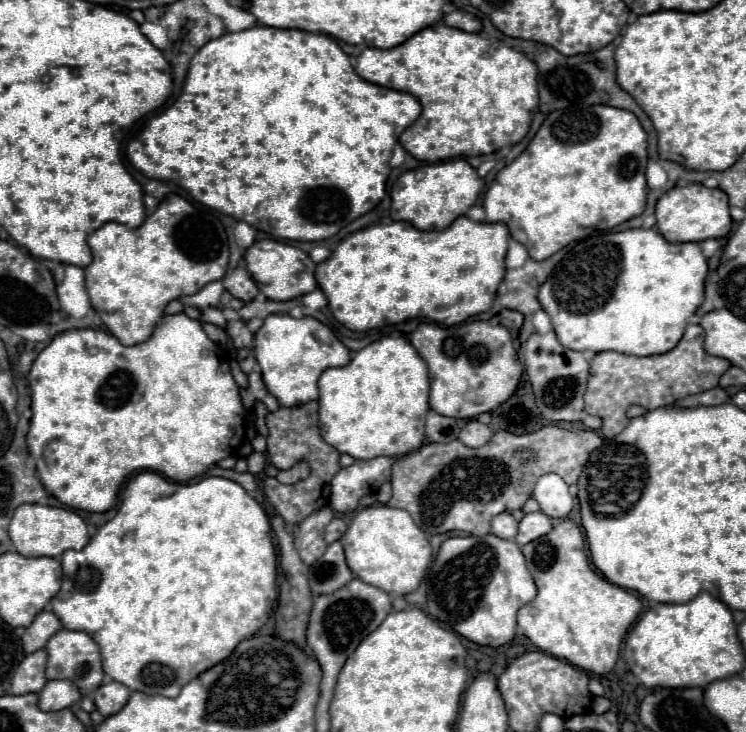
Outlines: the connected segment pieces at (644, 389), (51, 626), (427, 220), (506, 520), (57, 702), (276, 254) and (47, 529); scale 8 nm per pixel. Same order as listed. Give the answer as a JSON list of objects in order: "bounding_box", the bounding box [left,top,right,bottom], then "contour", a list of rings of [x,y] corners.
[{"bounding_box":[584,325,730,439],"contour":[[[688,325],[682,341],[672,351],[662,355],[632,357],[616,351],[602,351],[590,361],[588,391],[584,395],[586,413],[600,417],[602,437],[612,439],[628,425],[626,409],[630,405],[642,405],[646,409],[674,405],[688,395],[714,389],[730,367],[730,361],[704,351],[704,329],[700,325]]]},{"bounding_box":[22,611,60,653],"contour":[[[42,611],[36,615],[36,619],[32,621],[30,627],[26,627],[24,635],[22,635],[22,647],[24,653],[34,653],[38,649],[44,649],[44,645],[48,643],[48,639],[60,629],[60,621],[52,611]]]},{"bounding_box":[390,159,482,231],"contour":[[[464,159],[420,165],[418,169],[400,175],[400,179],[394,183],[390,217],[394,221],[412,223],[420,231],[442,231],[476,203],[480,191],[482,191],[482,179],[478,177],[476,169]]]},{"bounding_box":[492,511,518,539],"contour":[[[508,511],[500,513],[492,519],[492,533],[502,539],[514,539],[518,533],[518,521]]]},{"bounding_box":[38,681,82,711],"contour":[[[48,681],[38,693],[38,707],[42,711],[60,711],[76,705],[82,699],[78,687],[70,681]]]},{"bounding_box":[244,239,318,301],"contour":[[[262,239],[262,241],[256,241],[246,251],[244,259],[246,259],[246,269],[250,271],[252,279],[258,283],[260,291],[272,301],[296,299],[300,295],[312,293],[318,287],[314,279],[314,267],[316,267],[314,261],[308,257],[308,253],[292,245],[286,245],[274,239]]]},{"bounding_box":[8,505,88,557],"contour":[[[20,505],[8,527],[16,551],[24,557],[58,557],[68,549],[82,549],[88,543],[88,531],[82,517],[64,507]]]}]

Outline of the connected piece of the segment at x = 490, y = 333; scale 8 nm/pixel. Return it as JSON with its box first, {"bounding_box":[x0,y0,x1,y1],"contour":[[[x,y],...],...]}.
{"bounding_box":[408,321,522,419],"contour":[[[470,321],[444,329],[436,323],[420,323],[408,339],[430,369],[430,407],[440,415],[474,419],[510,399],[520,383],[522,365],[510,331],[502,325],[492,327],[486,321]]]}

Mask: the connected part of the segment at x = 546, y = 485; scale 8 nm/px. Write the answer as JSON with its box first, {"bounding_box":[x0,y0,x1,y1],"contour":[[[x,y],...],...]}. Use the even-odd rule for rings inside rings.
{"bounding_box":[532,473,574,519],"contour":[[[554,473],[542,475],[536,481],[532,497],[538,501],[540,511],[554,519],[564,519],[572,511],[572,505],[574,505],[568,485],[564,483],[562,477],[558,477]]]}

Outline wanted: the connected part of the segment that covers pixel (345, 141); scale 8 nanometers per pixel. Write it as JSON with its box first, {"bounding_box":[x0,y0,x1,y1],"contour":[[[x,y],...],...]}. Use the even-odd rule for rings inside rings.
{"bounding_box":[126,25,422,241],"contour":[[[256,25],[246,31],[238,33],[226,33],[218,39],[208,41],[190,61],[188,81],[184,85],[184,93],[178,97],[178,101],[164,109],[162,113],[154,115],[142,133],[128,145],[126,157],[130,163],[142,171],[150,179],[160,181],[176,181],[182,189],[186,189],[194,201],[214,209],[222,211],[224,215],[230,215],[238,221],[244,221],[252,225],[258,231],[264,231],[272,235],[274,239],[290,239],[290,241],[322,241],[332,235],[336,235],[342,227],[352,223],[354,219],[362,217],[370,209],[374,209],[386,195],[386,179],[390,175],[390,159],[392,151],[398,143],[400,133],[412,125],[422,107],[418,99],[410,93],[378,87],[374,83],[368,83],[356,75],[356,71],[350,65],[348,55],[340,49],[340,45],[322,33],[308,33],[300,29],[274,29]]]}

